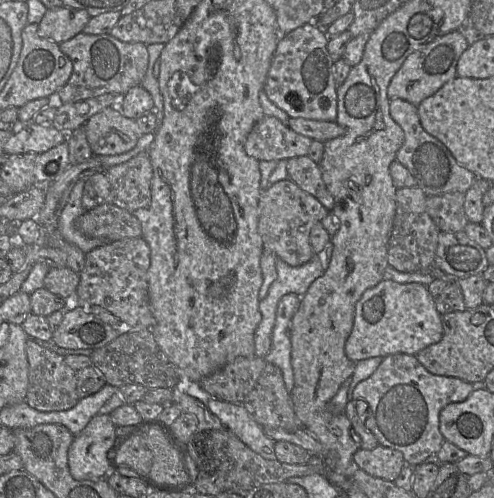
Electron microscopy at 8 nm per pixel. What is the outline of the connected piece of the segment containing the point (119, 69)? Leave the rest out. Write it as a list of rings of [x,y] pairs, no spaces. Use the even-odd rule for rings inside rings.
[[[82,32],[60,43],[59,48],[73,65],[68,82],[55,93],[62,103],[80,102],[103,94],[123,96],[133,87],[141,85],[149,66],[147,45],[124,42],[110,34],[91,35]]]

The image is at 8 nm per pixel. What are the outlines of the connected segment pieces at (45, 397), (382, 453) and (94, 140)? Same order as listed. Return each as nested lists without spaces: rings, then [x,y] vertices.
[[[33,338],[26,342],[26,354],[29,384],[25,402],[39,411],[63,411],[74,407],[80,400],[76,371],[65,362],[65,358]]]
[[[381,445],[373,449],[359,448],[353,455],[353,462],[369,475],[392,482],[406,465],[400,451]]]
[[[116,106],[92,115],[83,126],[96,156],[123,154],[133,149],[141,134],[135,119],[124,116]]]

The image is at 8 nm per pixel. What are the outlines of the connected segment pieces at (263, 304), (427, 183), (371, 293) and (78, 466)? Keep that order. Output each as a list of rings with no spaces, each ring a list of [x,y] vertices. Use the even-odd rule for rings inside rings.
[[[324,251],[314,255],[309,262],[296,267],[277,259],[277,278],[272,282],[267,295],[259,304],[262,319],[255,331],[255,355],[265,358],[270,351],[279,300],[289,293],[304,295],[310,285],[324,274],[326,266]]]
[[[390,99],[390,115],[404,131],[404,142],[396,155],[396,161],[404,165],[417,180],[417,187],[427,196],[446,193],[465,194],[478,176],[460,165],[448,148],[422,127],[417,107],[403,99]]]
[[[383,279],[366,290],[357,302],[353,328],[345,343],[345,353],[354,362],[396,353],[415,355],[439,342],[442,337],[442,314],[437,311],[434,297],[424,284]]]
[[[99,413],[89,421],[81,432],[74,435],[68,449],[68,466],[74,479],[96,480],[106,478],[112,472],[111,452],[119,439],[115,428],[116,425],[112,421],[110,414]]]

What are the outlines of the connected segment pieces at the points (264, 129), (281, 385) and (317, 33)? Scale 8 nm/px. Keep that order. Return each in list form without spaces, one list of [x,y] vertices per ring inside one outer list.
[[[264,115],[249,132],[245,152],[259,161],[307,156],[312,139],[298,134],[273,116]]]
[[[266,363],[243,406],[262,427],[301,428],[279,367]]]
[[[305,24],[285,34],[277,44],[263,91],[291,118],[336,121],[338,85],[333,73],[334,61],[327,50],[328,40],[324,29]]]

